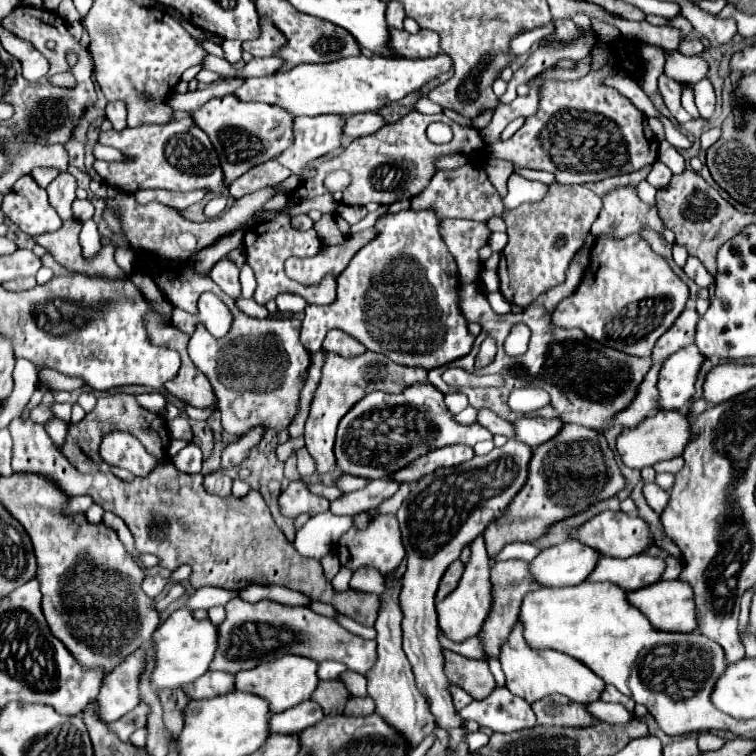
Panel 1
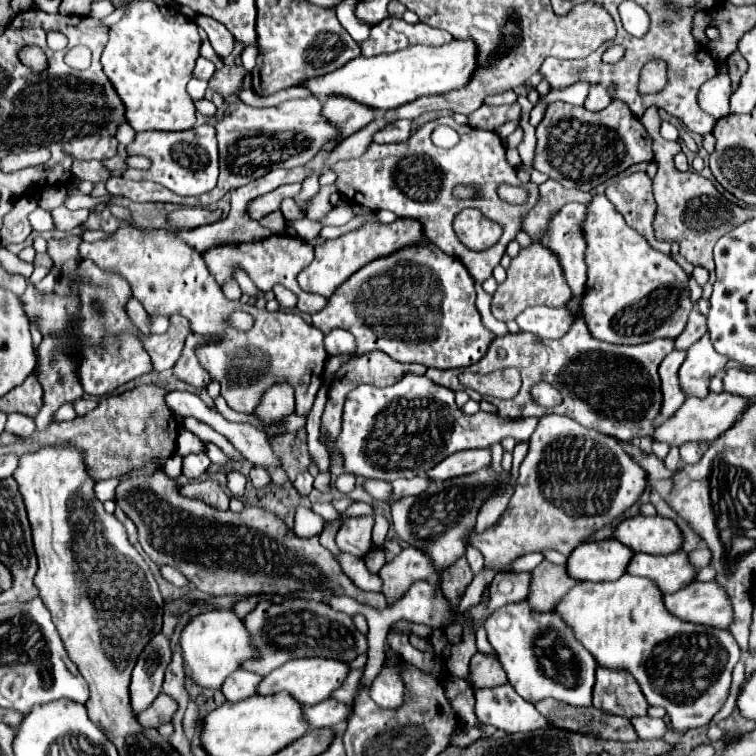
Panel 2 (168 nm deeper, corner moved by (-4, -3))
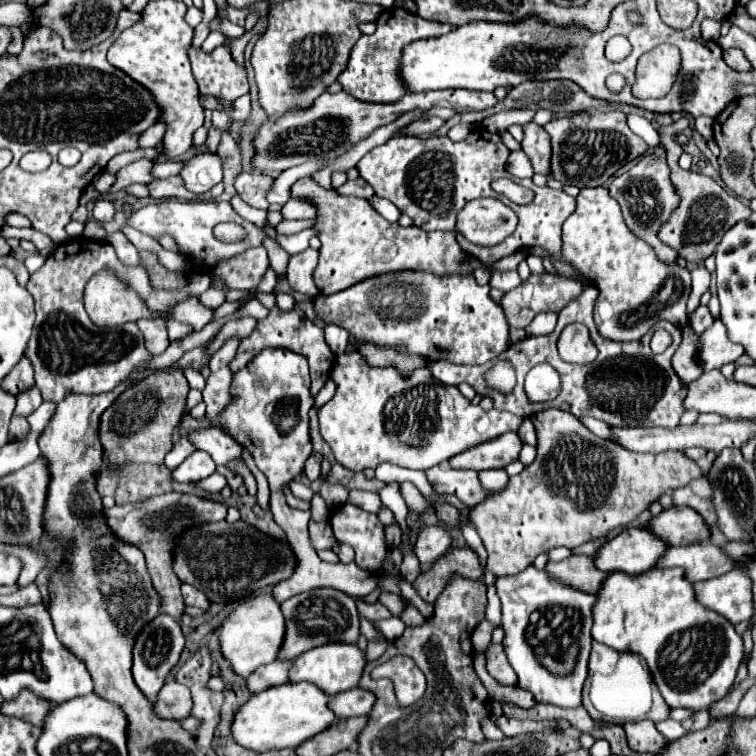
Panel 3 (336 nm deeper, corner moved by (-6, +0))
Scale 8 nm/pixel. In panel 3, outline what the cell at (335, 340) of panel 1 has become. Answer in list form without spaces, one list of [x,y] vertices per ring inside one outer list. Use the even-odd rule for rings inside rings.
[[[327,325],[327,327],[325,327],[325,341],[327,341],[327,345],[331,347],[331,351],[333,351],[335,355],[341,355],[341,353],[345,353],[349,335],[347,335],[347,331],[343,331],[343,327],[339,327],[339,325]]]

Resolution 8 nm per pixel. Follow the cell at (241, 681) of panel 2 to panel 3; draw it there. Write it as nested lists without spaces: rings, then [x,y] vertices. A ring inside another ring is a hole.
[[[289,659],[289,661],[273,661],[269,665],[259,667],[251,677],[247,677],[249,691],[261,693],[267,687],[287,683],[287,671],[291,669],[291,663],[293,663],[293,659]]]

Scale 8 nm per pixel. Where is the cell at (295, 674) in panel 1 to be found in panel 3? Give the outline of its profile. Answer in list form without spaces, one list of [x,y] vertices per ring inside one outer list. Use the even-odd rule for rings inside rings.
[[[327,643],[323,647],[315,647],[315,649],[305,651],[303,655],[299,655],[295,659],[293,667],[291,667],[289,681],[291,683],[311,681],[319,689],[323,689],[327,695],[335,695],[335,693],[357,687],[365,665],[367,665],[365,651],[361,651],[357,645],[351,645],[351,643]]]

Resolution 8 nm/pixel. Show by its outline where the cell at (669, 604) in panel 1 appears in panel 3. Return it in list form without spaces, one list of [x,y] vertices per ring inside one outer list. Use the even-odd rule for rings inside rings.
[[[735,569],[721,577],[695,583],[695,591],[705,607],[725,615],[733,625],[751,619],[755,613],[753,583],[745,571]]]

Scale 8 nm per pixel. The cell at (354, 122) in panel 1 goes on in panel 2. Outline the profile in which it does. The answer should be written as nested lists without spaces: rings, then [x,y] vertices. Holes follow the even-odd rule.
[[[397,120],[385,126],[385,130],[377,130],[377,134],[373,134],[373,142],[379,142],[379,144],[403,142],[409,138],[409,134],[411,134],[411,120]]]

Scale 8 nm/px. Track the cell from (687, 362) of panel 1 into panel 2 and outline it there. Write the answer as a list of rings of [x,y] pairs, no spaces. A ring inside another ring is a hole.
[[[705,334],[699,342],[695,342],[687,350],[687,358],[679,368],[679,384],[687,398],[699,396],[705,398],[709,394],[709,382],[717,376],[727,364],[727,358],[713,350],[709,336]]]

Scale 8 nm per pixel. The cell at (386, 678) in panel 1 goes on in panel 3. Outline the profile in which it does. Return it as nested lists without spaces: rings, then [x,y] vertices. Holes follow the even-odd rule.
[[[443,523],[437,525],[427,525],[419,533],[415,553],[421,563],[431,563],[437,557],[441,557],[449,547],[451,547],[451,533]]]

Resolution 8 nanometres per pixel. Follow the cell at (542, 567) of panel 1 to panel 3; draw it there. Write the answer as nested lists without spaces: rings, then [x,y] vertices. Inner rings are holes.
[[[629,527],[597,553],[595,565],[601,571],[623,571],[637,575],[653,569],[655,563],[659,563],[659,555],[663,555],[667,547],[667,541],[655,537],[655,533]]]

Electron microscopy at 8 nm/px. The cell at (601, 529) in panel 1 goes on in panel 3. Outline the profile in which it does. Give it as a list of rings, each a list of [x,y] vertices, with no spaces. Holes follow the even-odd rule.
[[[673,505],[671,509],[661,511],[649,523],[649,531],[665,539],[671,547],[693,545],[711,537],[705,519],[695,509],[685,505]]]

